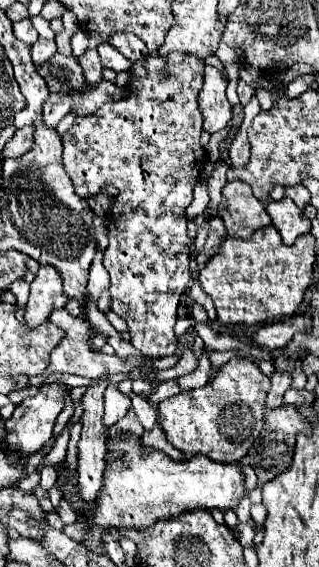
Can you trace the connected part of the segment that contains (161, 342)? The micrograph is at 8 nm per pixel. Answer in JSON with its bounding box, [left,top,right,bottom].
[61,53,203,357]

